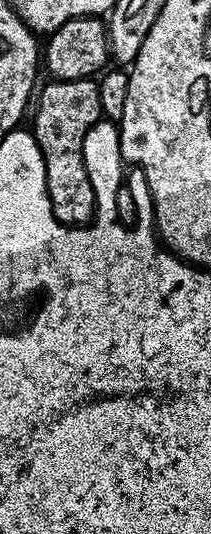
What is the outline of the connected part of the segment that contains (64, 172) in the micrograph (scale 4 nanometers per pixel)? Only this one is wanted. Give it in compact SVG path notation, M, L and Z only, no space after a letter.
M89 80L50 82L38 100L32 131L46 167L46 189L52 210L62 224L81 226L94 219L94 187L84 162L84 138L102 116L98 84Z

